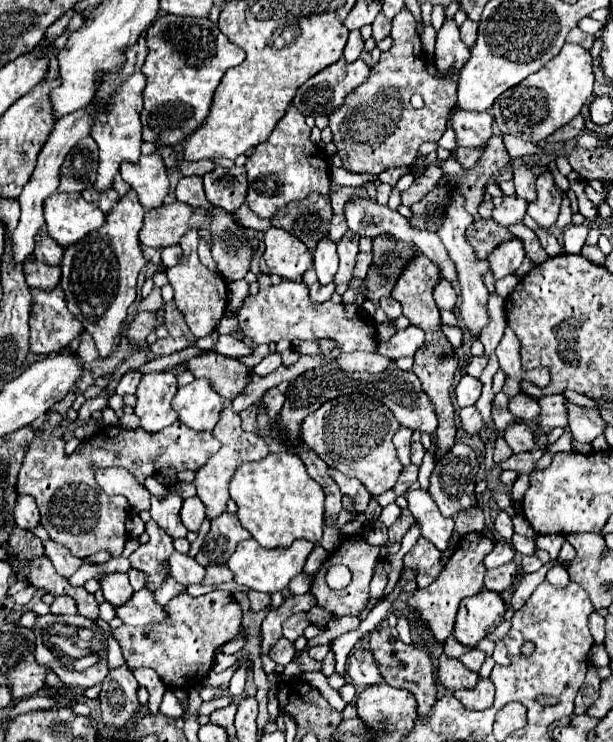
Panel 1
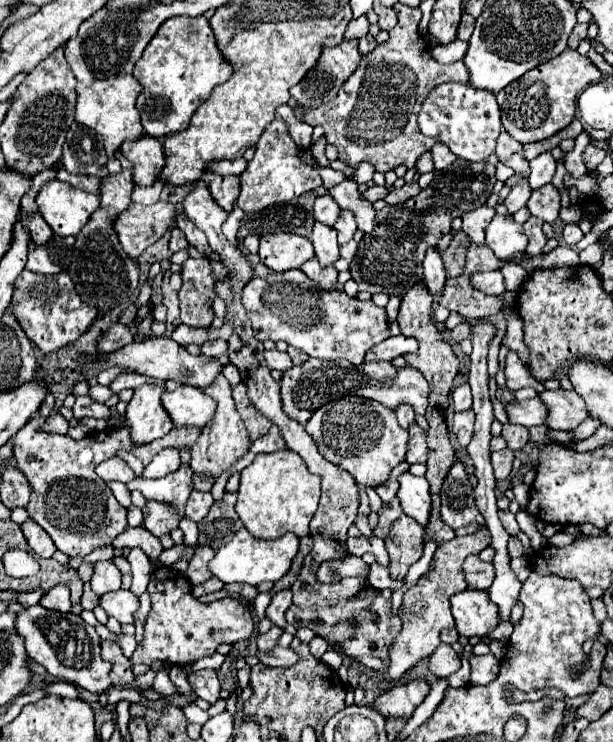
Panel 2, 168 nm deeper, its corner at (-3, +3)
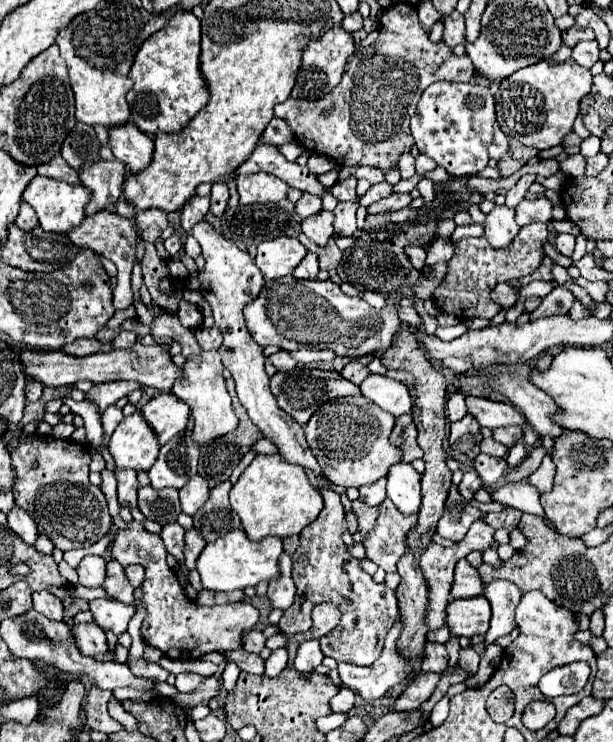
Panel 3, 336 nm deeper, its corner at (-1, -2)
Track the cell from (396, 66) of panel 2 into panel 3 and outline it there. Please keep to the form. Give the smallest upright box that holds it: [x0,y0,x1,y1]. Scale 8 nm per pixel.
[275,3,475,171]

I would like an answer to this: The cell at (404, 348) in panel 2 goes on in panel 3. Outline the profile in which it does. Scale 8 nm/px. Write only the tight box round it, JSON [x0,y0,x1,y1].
[341,361,369,385]

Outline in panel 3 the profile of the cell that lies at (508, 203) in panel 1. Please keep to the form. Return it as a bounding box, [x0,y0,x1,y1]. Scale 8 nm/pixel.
[507,175,535,207]

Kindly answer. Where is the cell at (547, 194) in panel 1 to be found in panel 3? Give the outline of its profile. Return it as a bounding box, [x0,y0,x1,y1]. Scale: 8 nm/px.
[515,197,553,227]

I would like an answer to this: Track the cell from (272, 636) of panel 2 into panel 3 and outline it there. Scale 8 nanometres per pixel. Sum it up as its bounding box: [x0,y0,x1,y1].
[241,629,265,653]

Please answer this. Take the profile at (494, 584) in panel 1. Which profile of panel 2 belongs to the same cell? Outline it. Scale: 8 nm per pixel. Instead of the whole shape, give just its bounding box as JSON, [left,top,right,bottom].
[463,556,495,590]

